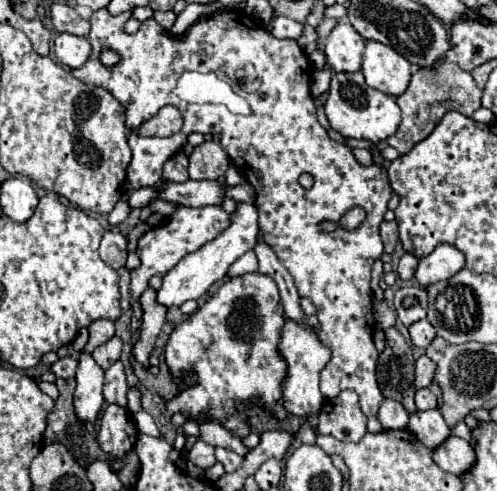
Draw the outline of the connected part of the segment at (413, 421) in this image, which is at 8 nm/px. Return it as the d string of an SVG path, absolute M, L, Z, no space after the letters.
M438 409L416 411L414 415L410 415L408 431L412 431L428 449L436 449L450 435L450 427L446 425Z

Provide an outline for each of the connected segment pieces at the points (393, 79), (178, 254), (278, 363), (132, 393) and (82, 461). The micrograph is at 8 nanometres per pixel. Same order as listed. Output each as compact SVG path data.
M366 41L362 57L362 73L366 83L386 95L402 95L410 81L410 63L388 45Z
M178 207L178 211L172 217L168 217L166 223L162 223L160 227L152 227L148 233L140 237L136 255L140 257L142 265L138 271L132 271L132 283L130 283L130 293L134 287L132 325L130 325L132 347L134 347L134 337L138 337L138 321L142 321L142 305L138 305L138 297L148 289L148 279L152 275L166 275L170 269L174 269L174 265L178 265L182 257L186 257L186 253L198 251L202 245L210 243L218 233L222 233L228 225L230 225L230 215L222 207L200 207L200 209Z
M246 273L242 277L234 277L226 281L208 301L204 307L200 307L190 319L180 323L174 333L170 335L170 341L166 345L166 363L170 371L178 377L188 373L190 369L198 375L196 387L186 387L180 383L180 393L166 403L170 413L184 413L188 417L198 417L202 411L210 409L220 421L224 415L234 411L236 401L248 401L250 397L260 397L266 407L276 417L286 417L286 411L282 407L282 391L280 385L286 377L286 363L278 355L276 347L280 343L280 329L284 325L284 313L282 313L282 301L278 301L278 287L274 281L262 273Z
M130 387L126 397L128 397L128 409L130 409L132 413L138 413L138 411L142 409L142 403L140 403L142 393L140 393L140 389L138 389L138 387Z
M56 379L56 387L60 391L60 397L56 399L56 407L48 415L48 427L44 435L44 443L60 441L68 447L72 457L82 469L88 469L90 463L96 459L102 459L104 453L98 449L98 443L88 431L84 429L84 423L76 417L72 397L76 389L74 379Z

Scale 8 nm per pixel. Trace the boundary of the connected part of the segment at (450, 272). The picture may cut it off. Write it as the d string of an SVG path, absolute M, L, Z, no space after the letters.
M438 245L430 255L422 257L416 269L416 279L422 287L454 277L464 267L464 255L452 245Z

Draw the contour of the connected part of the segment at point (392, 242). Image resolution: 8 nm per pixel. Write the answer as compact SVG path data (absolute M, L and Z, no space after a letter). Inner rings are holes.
M384 221L380 225L380 235L382 235L382 241L384 241L384 251L394 253L394 247L398 243L398 225L396 225L396 221Z

